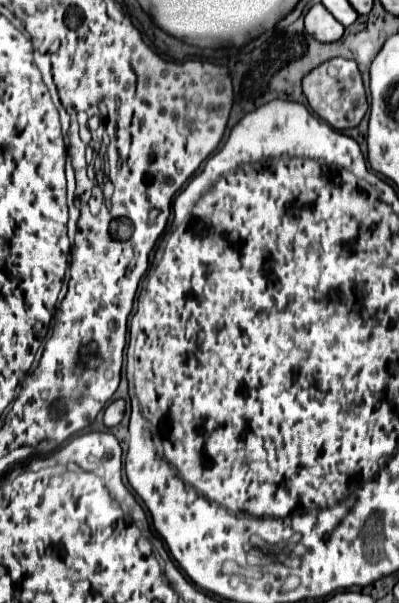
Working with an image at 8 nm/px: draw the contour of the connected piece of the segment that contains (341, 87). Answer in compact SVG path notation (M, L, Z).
M332 58L322 62L322 66L316 66L314 70L310 70L310 74L306 74L306 78L302 78L302 90L304 90L304 96L308 98L310 108L336 130L358 126L368 110L366 90L354 60Z

